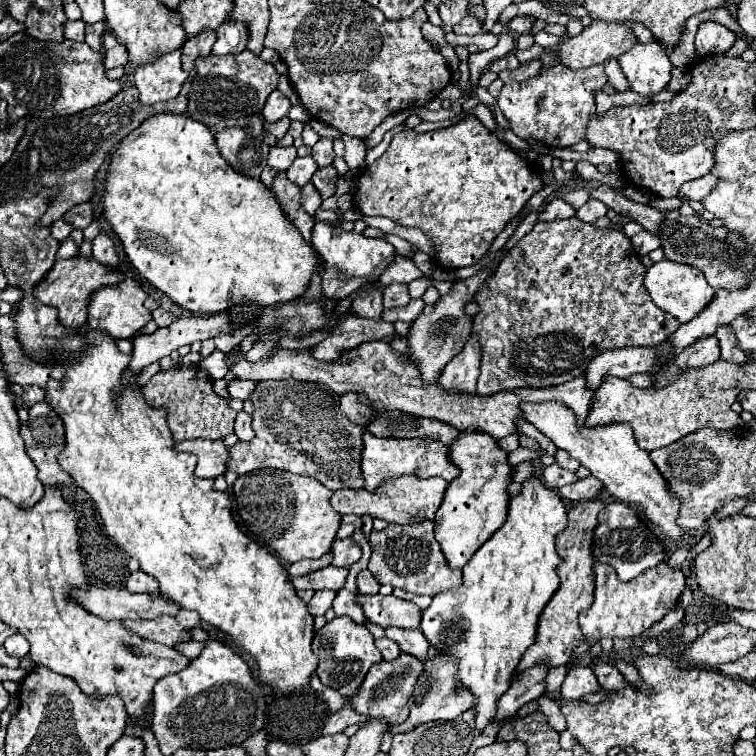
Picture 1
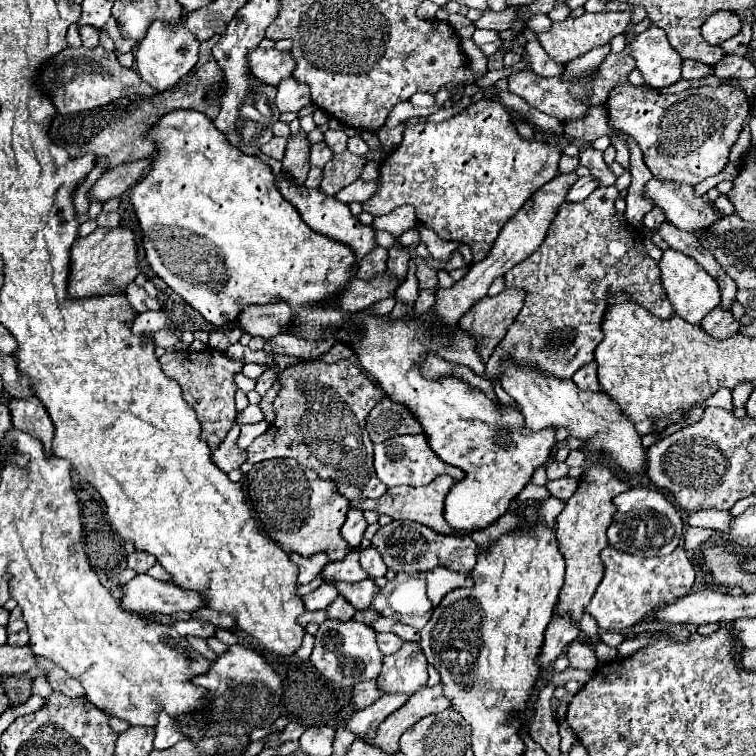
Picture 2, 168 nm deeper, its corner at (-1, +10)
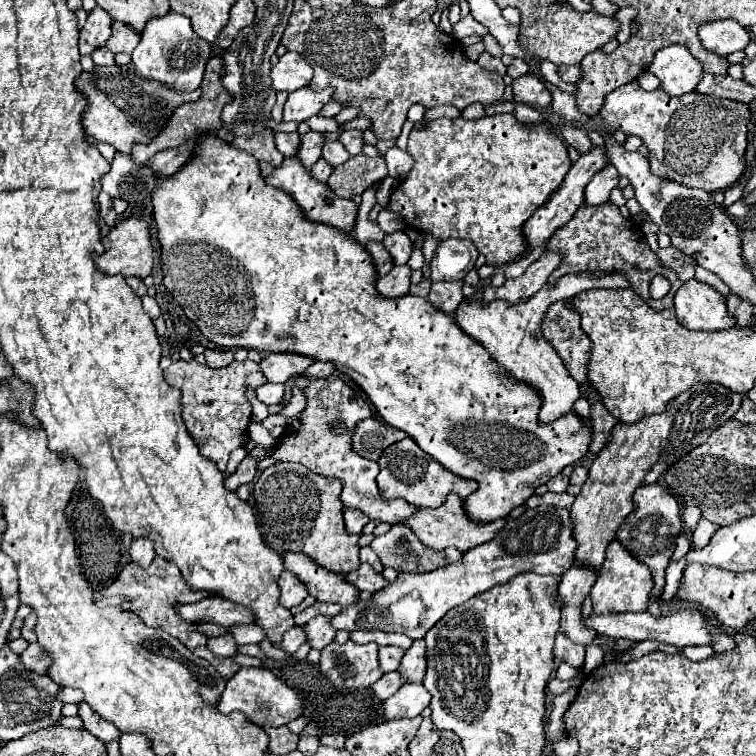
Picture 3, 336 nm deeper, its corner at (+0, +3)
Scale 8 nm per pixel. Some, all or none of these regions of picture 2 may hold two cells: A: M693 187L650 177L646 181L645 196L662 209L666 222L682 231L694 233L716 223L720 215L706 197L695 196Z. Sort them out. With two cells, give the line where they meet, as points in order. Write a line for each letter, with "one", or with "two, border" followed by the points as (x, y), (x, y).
A: one

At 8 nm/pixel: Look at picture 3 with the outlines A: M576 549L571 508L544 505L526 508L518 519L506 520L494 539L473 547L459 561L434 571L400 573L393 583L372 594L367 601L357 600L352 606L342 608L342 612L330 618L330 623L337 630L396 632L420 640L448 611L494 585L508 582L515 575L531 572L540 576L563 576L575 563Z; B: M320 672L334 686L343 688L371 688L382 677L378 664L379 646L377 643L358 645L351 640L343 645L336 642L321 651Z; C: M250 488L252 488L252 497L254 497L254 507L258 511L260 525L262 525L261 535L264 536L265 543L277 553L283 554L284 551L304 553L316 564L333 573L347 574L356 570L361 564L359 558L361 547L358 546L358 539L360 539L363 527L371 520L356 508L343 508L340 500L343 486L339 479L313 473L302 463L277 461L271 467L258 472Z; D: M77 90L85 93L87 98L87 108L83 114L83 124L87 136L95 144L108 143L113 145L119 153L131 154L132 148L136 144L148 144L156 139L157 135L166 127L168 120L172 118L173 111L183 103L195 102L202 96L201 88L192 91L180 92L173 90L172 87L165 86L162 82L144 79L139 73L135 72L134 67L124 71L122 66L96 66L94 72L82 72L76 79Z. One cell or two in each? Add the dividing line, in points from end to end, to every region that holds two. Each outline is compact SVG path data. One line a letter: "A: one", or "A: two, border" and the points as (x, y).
A: one
B: one
C: two, border (343, 508), (342, 518), (345, 529), (349, 533), (359, 534)
D: one

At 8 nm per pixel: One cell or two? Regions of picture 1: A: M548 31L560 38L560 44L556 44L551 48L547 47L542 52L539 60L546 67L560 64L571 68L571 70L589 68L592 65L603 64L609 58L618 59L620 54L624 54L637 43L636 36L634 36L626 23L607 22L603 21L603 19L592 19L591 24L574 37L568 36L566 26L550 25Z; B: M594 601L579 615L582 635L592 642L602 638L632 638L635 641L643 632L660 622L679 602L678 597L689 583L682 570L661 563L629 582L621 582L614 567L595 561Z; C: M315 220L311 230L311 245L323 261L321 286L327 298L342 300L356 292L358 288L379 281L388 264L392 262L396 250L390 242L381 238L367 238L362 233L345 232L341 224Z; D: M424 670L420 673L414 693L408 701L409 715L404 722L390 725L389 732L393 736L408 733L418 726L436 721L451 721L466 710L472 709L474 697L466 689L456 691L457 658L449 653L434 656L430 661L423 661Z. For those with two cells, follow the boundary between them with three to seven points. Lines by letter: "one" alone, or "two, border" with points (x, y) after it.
A: one
B: one
C: one
D: one

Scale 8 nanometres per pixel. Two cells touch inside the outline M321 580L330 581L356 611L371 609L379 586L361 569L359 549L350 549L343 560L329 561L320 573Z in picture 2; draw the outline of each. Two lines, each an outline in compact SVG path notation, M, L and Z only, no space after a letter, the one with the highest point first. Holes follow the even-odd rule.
M350 549L343 560L329 561L320 573L321 580L355 583L369 578L361 569L359 549Z
M370 578L355 583L334 582L334 585L339 594L342 594L356 611L371 609L373 597L380 590L379 586Z

